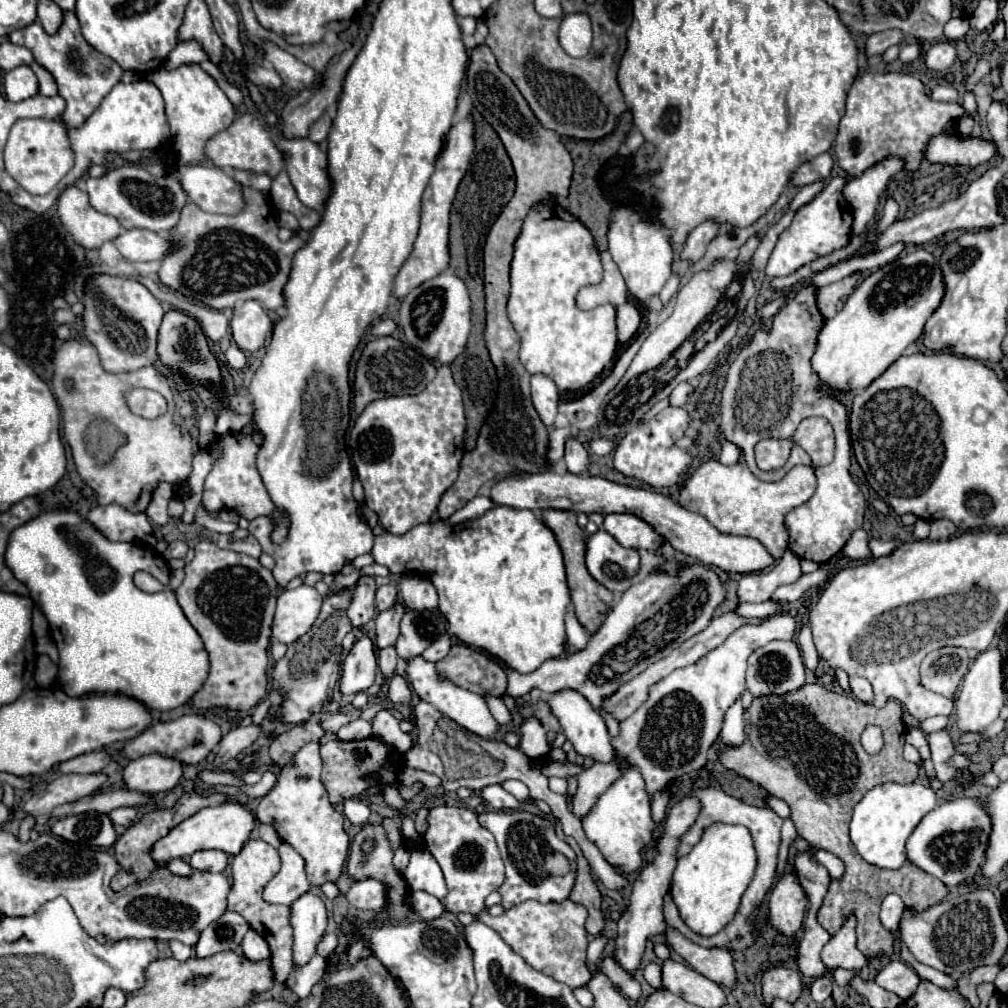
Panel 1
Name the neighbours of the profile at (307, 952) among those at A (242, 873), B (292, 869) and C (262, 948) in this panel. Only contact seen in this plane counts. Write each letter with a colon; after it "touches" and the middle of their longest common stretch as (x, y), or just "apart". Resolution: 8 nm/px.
A: touches (292, 934)
B: touches (298, 897)
C: apart

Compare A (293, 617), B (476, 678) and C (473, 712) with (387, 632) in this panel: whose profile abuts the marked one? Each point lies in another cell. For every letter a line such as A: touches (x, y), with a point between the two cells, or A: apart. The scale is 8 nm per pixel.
A: apart
B: apart
C: apart

